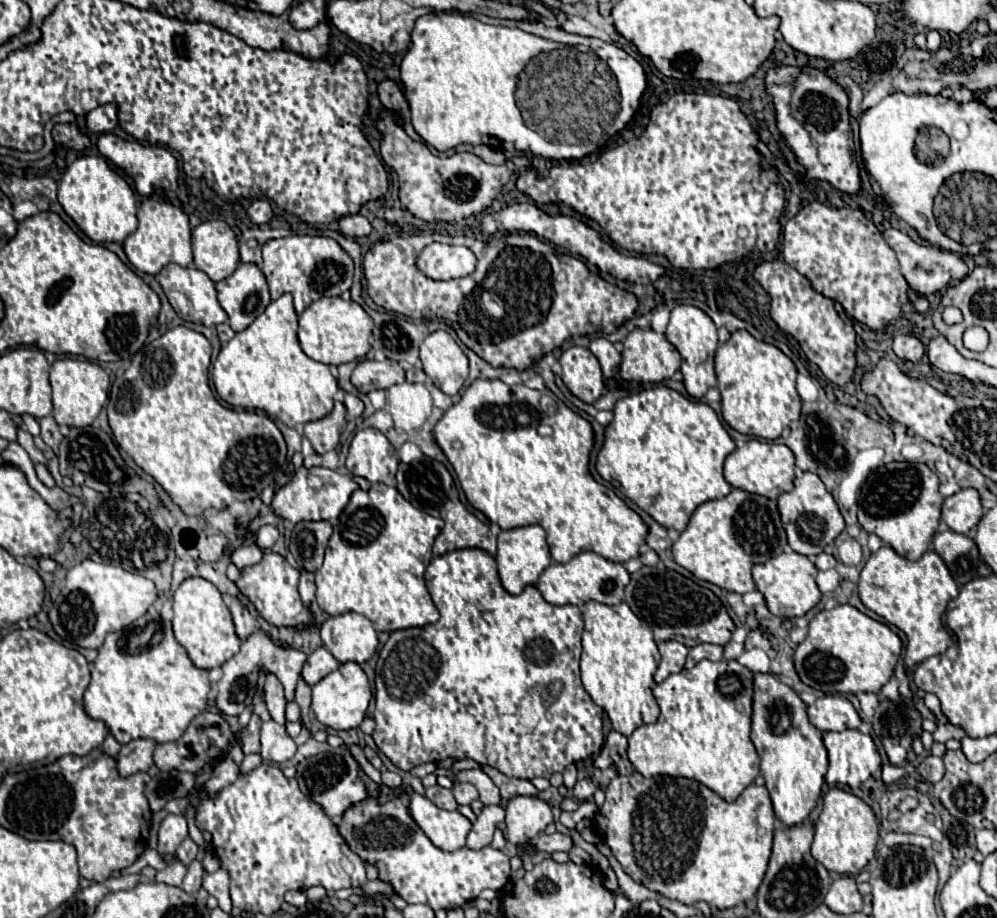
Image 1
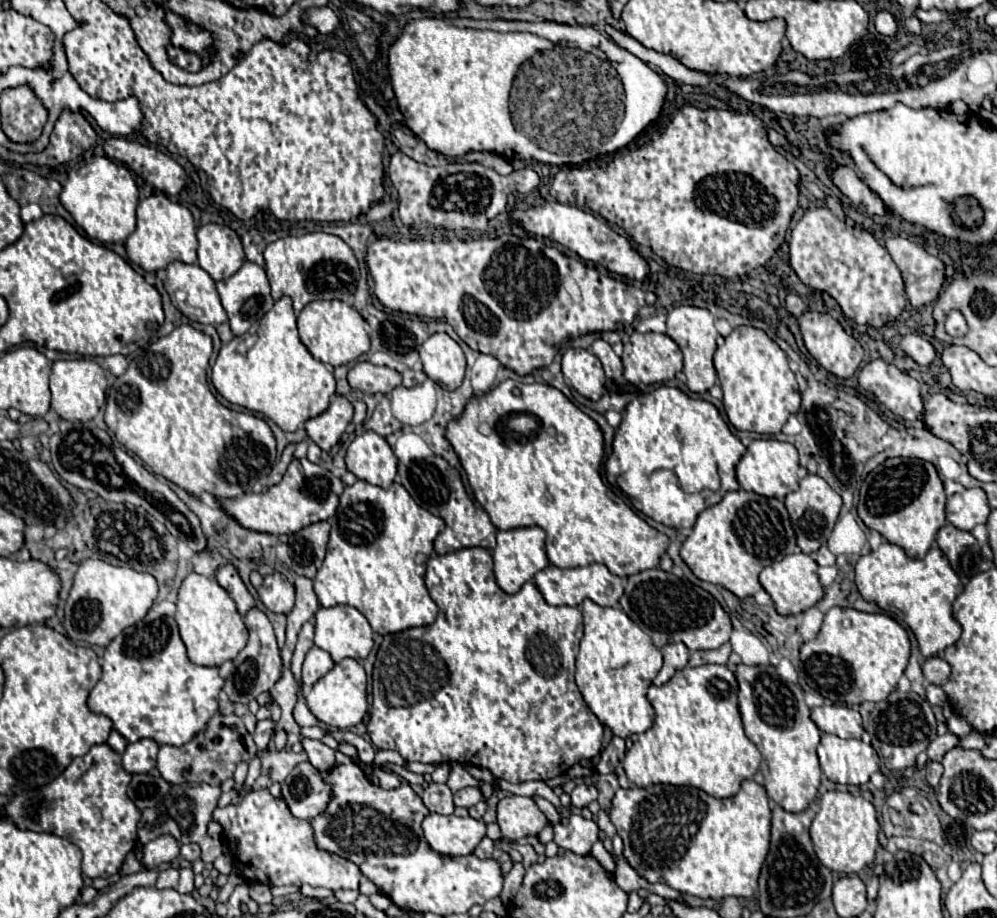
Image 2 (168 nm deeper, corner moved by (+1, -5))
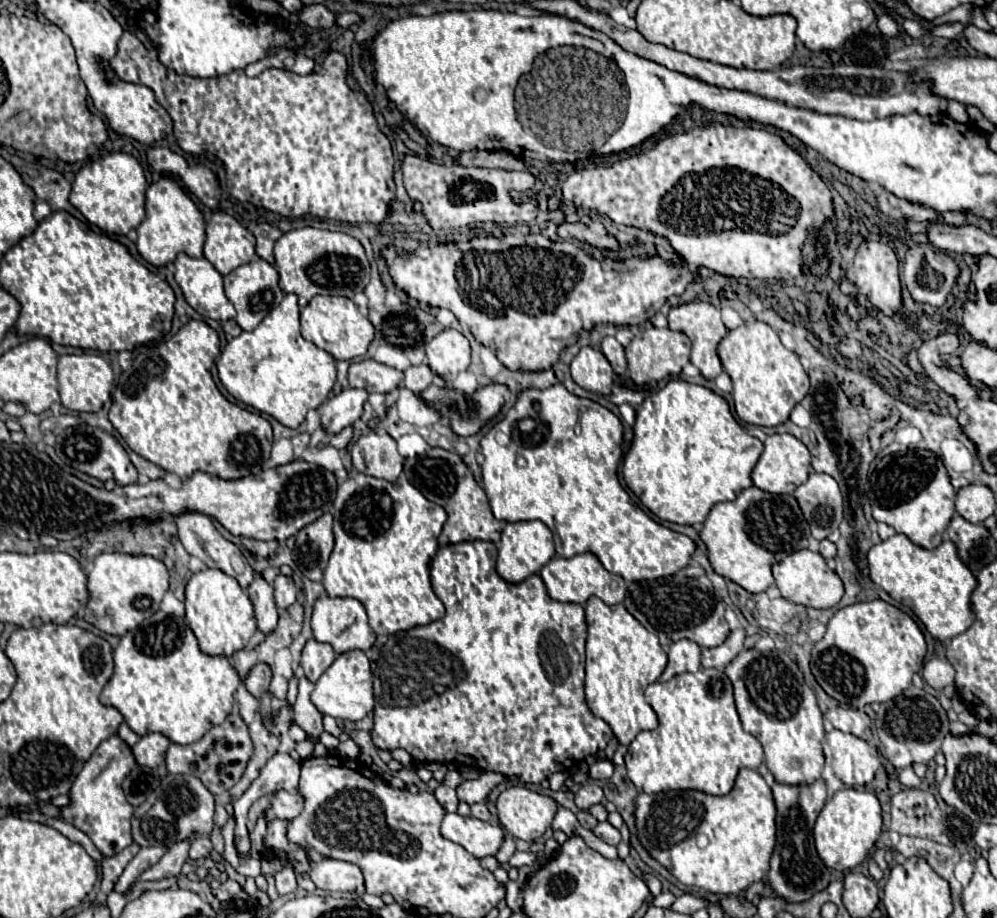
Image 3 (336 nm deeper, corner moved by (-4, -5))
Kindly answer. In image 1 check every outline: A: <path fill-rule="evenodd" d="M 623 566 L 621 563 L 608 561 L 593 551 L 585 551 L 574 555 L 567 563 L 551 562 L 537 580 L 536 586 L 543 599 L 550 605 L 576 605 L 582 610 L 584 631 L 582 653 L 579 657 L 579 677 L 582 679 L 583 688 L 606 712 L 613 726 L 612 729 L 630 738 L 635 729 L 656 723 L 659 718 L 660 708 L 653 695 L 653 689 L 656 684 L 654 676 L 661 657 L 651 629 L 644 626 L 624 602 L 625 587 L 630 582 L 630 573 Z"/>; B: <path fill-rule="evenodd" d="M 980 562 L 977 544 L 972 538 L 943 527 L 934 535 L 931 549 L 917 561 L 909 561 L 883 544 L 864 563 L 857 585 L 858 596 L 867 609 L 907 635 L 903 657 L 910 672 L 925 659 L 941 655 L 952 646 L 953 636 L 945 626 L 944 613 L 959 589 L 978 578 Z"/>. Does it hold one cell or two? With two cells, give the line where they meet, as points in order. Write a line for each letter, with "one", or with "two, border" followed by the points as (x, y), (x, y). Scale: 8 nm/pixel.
A: two, border (623, 602), (604, 604), (590, 600), (581, 609)
B: two, border (930, 549), (942, 560), (954, 583), (959, 588)

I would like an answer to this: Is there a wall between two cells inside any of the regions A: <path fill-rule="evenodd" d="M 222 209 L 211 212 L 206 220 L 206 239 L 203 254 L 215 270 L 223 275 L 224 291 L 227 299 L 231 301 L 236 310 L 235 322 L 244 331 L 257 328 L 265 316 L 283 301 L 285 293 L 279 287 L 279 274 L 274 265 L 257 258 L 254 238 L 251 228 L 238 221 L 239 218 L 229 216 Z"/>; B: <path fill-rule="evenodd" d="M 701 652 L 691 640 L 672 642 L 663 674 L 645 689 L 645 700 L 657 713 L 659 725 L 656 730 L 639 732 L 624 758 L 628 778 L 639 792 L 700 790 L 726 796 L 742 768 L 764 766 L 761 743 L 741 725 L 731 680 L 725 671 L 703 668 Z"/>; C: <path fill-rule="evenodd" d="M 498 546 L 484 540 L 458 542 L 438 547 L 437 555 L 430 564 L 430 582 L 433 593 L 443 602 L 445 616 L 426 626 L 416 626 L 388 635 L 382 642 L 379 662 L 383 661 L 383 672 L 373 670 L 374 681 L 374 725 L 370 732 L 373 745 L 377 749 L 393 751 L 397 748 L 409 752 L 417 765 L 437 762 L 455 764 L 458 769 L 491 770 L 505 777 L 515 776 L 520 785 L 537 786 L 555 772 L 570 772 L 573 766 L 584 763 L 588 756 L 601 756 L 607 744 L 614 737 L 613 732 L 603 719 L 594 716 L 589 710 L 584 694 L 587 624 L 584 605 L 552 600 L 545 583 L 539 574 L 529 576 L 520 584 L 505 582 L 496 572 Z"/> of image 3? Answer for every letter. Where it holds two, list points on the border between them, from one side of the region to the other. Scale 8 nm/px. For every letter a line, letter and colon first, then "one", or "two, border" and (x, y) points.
A: two, border (256, 258), (235, 267), (223, 276)
B: two, border (702, 667), (695, 671), (679, 673), (666, 681), (659, 680)
C: one

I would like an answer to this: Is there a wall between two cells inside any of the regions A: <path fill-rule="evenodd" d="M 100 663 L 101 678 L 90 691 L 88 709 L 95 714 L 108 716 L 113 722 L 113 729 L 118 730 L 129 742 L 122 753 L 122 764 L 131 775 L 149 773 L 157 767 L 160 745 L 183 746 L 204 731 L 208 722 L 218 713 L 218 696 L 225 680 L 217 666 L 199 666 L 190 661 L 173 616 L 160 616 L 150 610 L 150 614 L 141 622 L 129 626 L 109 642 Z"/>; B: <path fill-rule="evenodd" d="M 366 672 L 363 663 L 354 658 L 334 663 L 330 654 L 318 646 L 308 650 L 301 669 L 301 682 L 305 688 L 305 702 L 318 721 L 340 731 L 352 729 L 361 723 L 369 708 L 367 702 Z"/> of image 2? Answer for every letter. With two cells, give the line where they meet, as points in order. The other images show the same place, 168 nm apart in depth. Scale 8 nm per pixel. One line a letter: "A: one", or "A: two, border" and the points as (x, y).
A: two, border (129, 743), (142, 737), (150, 737), (159, 745)
B: two, border (335, 663), (320, 678), (306, 692)

